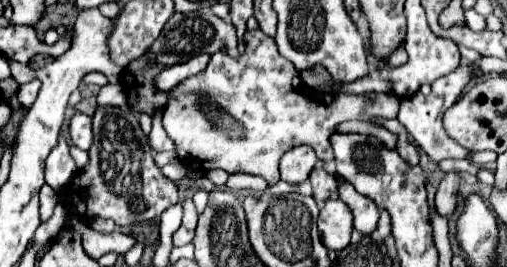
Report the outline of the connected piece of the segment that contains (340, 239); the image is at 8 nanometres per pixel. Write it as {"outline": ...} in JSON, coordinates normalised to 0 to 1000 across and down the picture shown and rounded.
{"outline":[[[653,742],[641,757],[629,801],[629,869],[641,929],[649,936],[677,936],[688,921],[696,869],[696,801],[677,749]]]}

